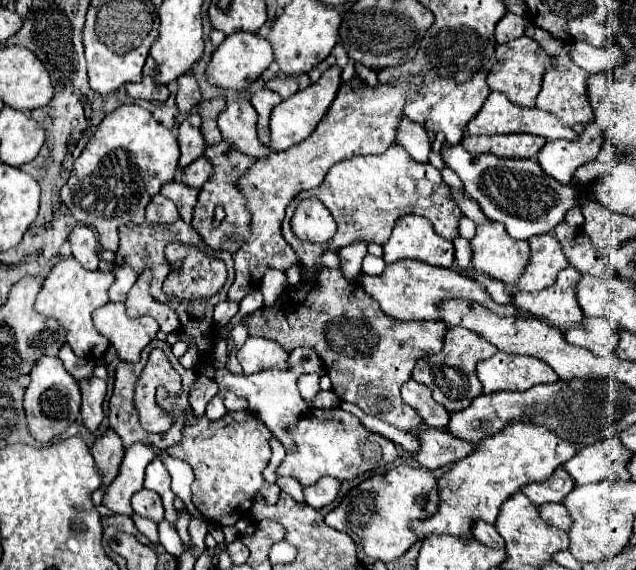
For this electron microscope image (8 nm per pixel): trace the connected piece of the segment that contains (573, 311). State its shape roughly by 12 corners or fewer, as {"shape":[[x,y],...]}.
{"shape":[[565,268],[539,292],[511,286],[513,304],[567,330],[583,312],[579,272]]}

